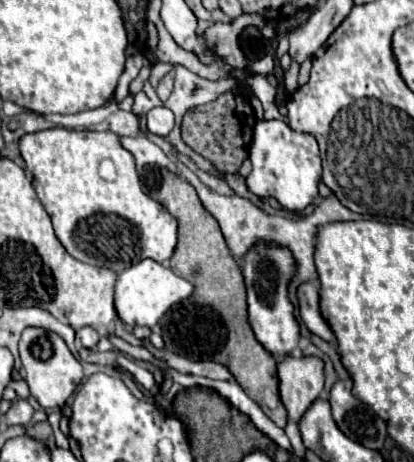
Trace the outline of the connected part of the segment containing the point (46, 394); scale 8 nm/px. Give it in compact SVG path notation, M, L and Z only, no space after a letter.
M27 327L19 341L19 355L27 373L25 381L29 385L29 391L43 409L63 407L69 395L77 389L77 385L83 379L81 363L71 355L65 341L57 333L37 329L37 327Z

